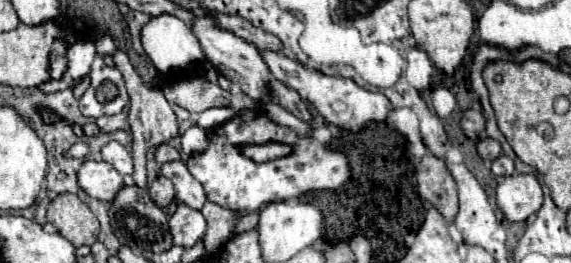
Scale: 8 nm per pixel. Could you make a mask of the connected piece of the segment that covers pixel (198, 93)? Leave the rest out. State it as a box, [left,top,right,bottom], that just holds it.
[162,78,226,114]

